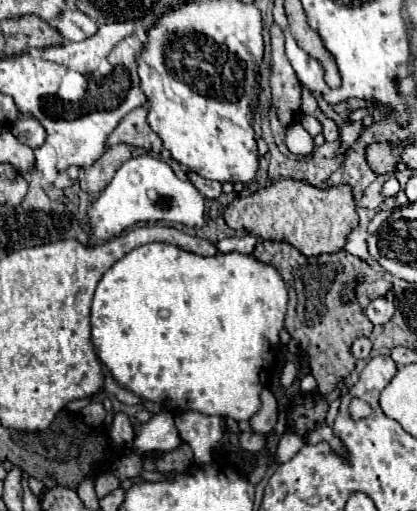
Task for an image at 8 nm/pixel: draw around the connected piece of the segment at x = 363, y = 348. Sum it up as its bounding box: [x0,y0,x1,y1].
[352,337,372,359]

